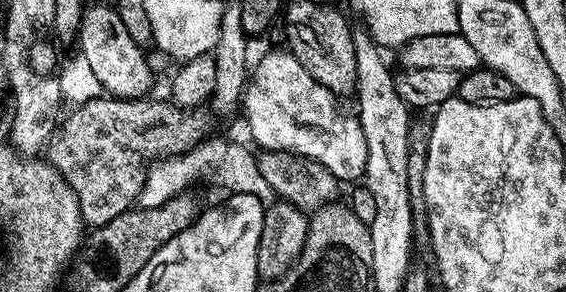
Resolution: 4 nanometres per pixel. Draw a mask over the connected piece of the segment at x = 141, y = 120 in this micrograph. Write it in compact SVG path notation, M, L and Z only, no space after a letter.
M98 97L88 100L73 109L70 115L68 112L64 116L63 122L53 132L53 137L47 144L48 162L52 163L53 168L65 178L67 185L75 189L75 197L79 197L81 217L86 224L93 226L94 223L94 228L104 227L138 202L141 191L145 188L146 172L143 170L146 166L145 159L159 161L155 159L161 159L164 155L184 156L206 138L205 133L209 129L209 119L211 120L208 110L182 109L172 101L160 103L153 98L142 97L134 100Z

